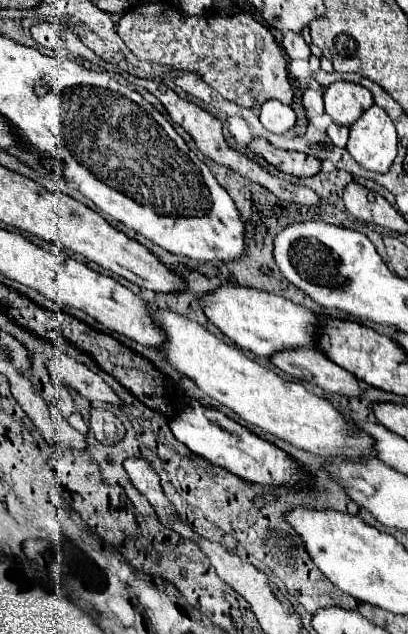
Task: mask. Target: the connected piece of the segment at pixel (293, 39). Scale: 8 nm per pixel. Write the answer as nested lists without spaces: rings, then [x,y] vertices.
[[[288,33],[284,35],[284,49],[286,49],[286,55],[290,59],[308,59],[310,57],[310,47],[308,43],[302,39],[302,35],[296,35],[296,33]]]

